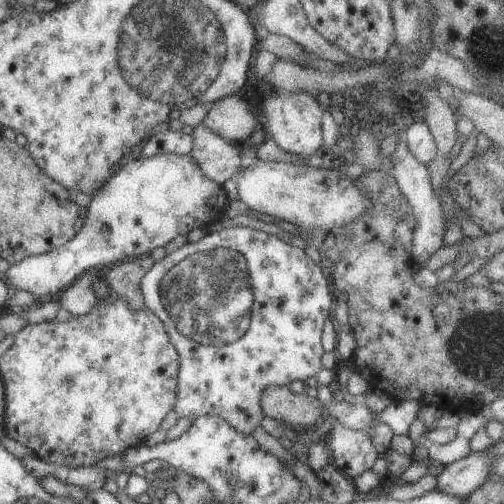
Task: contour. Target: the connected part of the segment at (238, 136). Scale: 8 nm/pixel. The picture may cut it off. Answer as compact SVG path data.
M230 94L212 102L201 123L224 141L238 147L255 132L256 119L256 112L251 111L239 94Z

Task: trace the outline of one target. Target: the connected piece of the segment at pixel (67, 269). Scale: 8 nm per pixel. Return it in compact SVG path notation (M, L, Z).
M159 153L150 157L139 157L120 165L91 197L86 207L83 226L79 232L64 245L55 247L48 253L29 256L11 265L2 275L4 282L15 290L26 290L37 300L54 299L61 290L67 288L83 271L93 268L105 269L112 263L147 256L158 246L164 247L175 237L183 236L194 228L207 228L210 224L225 217L227 194L224 187L209 180L189 156L189 153Z

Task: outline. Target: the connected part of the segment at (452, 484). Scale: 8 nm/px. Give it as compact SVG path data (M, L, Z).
M491 447L469 453L459 460L447 463L437 475L435 489L454 497L466 498L488 478L495 456Z

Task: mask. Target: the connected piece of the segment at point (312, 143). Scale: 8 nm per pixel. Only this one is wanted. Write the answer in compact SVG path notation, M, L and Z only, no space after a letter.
M273 91L262 102L261 110L265 115L265 120L269 123L269 134L279 148L292 155L298 154L307 160L313 154L321 153L320 124L324 110L314 94L305 91L295 91L294 93Z

